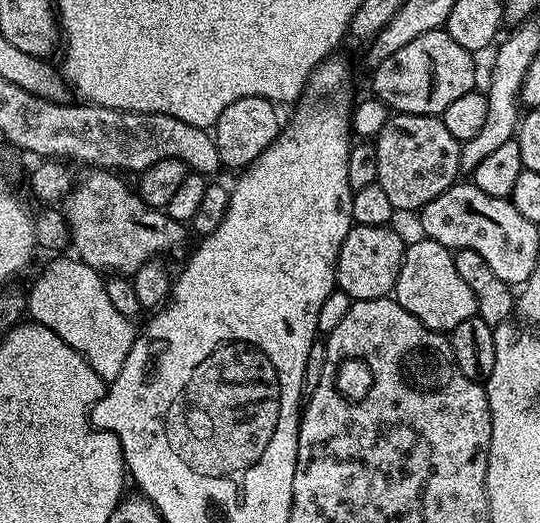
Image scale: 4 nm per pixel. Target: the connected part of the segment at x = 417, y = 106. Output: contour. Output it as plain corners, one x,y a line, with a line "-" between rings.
445,29
423,32
411,44
399,48
372,71
372,93
390,111
398,114
439,116
458,96
467,96
478,85
474,51
455,44

